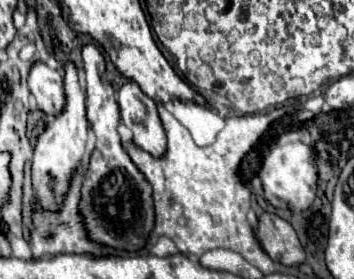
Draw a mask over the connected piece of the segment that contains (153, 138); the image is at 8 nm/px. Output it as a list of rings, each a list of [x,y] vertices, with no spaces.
[[[128,82],[118,92],[122,122],[134,132],[134,142],[144,152],[160,158],[166,154],[166,134],[156,112],[156,102],[138,84]]]

